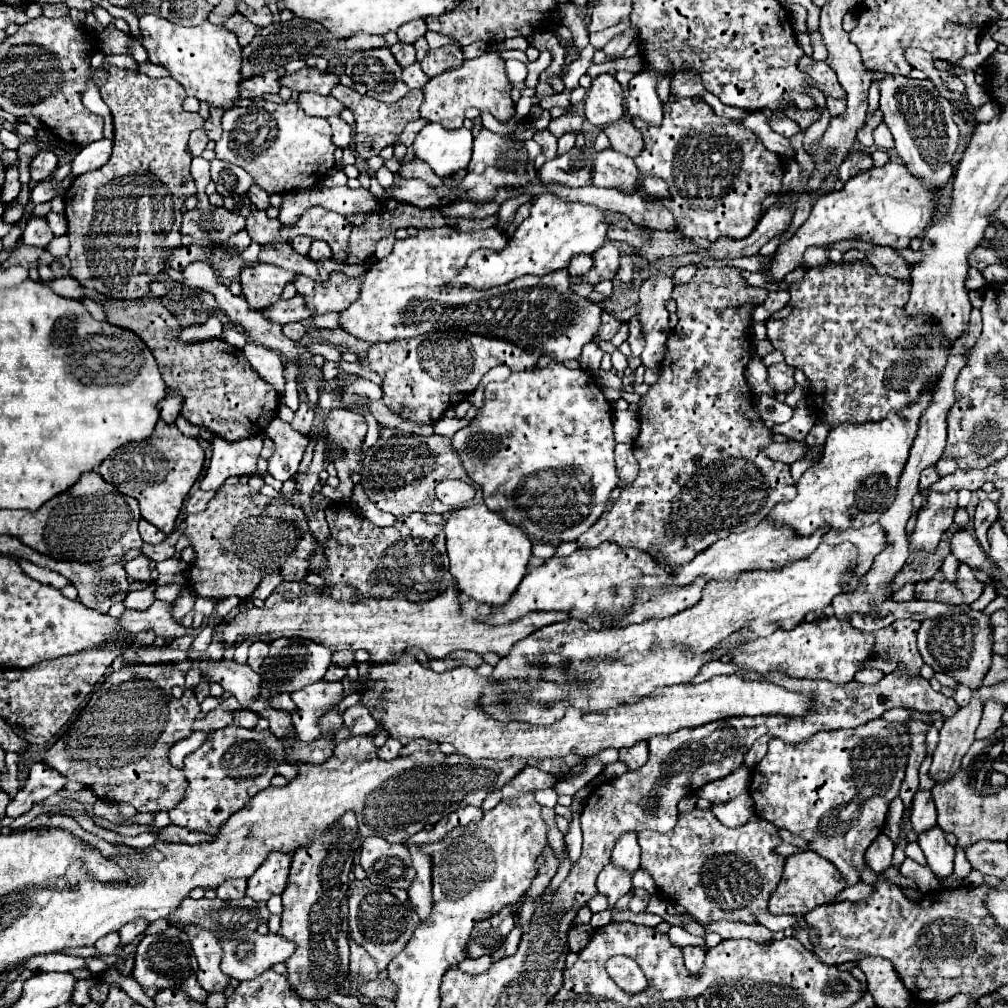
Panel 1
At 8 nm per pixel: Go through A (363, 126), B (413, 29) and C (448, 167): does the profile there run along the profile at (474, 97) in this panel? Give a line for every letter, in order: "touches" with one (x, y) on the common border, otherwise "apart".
A: touches (421, 103)
B: apart
C: touches (444, 127)

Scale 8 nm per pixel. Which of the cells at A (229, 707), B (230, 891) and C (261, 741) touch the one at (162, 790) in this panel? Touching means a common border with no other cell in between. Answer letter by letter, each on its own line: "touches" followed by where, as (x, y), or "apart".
A: touches (192, 724)
B: apart
C: touches (184, 792)

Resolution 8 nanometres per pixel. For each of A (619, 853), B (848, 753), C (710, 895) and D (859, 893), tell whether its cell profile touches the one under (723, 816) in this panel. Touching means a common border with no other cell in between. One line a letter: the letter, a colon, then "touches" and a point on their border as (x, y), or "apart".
A: apart
B: touches (751, 800)
C: touches (724, 824)
D: apart

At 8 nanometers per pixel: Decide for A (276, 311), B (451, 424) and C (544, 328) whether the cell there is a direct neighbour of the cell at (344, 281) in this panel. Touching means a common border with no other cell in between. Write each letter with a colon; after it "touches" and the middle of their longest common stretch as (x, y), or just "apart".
A: touches (307, 303)
B: apart
C: touches (357, 297)

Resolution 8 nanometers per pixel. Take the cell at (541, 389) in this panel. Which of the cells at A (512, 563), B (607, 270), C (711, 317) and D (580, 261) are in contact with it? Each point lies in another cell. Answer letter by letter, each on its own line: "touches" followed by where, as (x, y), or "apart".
A: touches (509, 522)
B: apart
C: touches (590, 526)
D: apart

